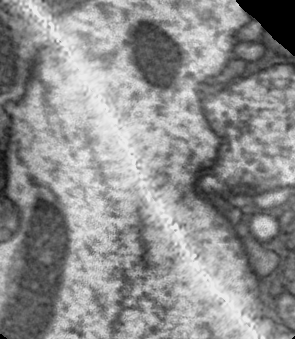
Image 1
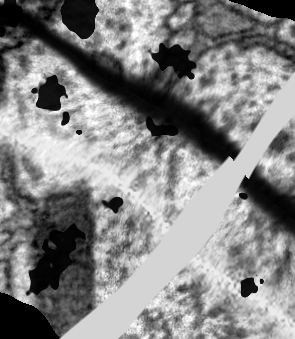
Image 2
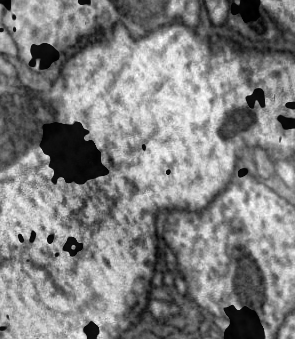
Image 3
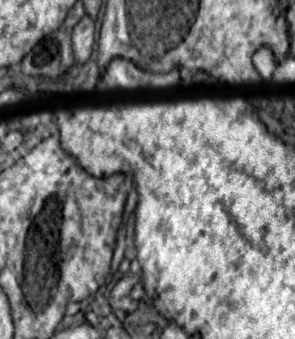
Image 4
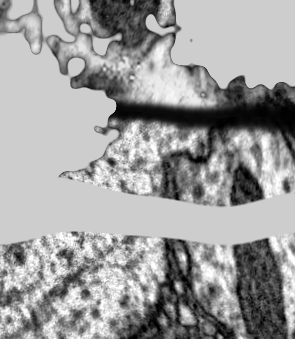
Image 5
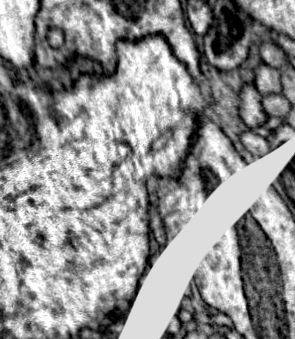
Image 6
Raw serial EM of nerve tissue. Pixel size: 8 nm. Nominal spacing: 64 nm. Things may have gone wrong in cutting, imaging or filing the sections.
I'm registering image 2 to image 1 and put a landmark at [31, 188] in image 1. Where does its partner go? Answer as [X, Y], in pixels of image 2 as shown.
[38, 181]

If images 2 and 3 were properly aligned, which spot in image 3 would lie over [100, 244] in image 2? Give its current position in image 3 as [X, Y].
[32, 157]

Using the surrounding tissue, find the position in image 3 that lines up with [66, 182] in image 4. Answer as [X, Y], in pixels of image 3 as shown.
[224, 212]

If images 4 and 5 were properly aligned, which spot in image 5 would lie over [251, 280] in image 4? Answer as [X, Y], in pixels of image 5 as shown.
[51, 309]

